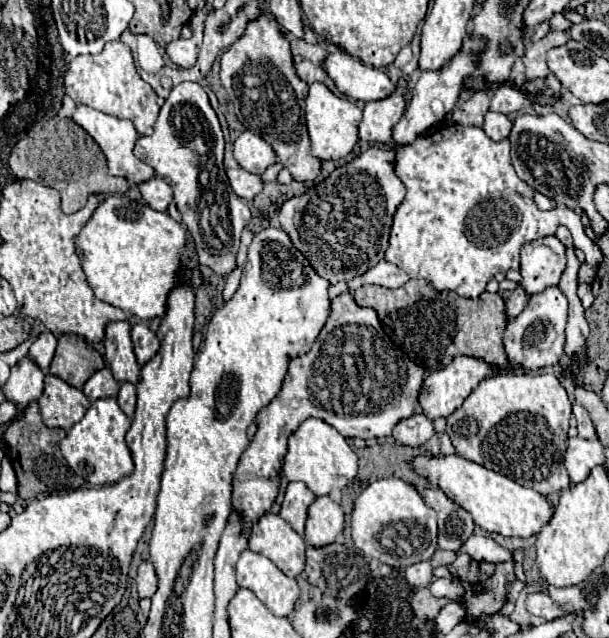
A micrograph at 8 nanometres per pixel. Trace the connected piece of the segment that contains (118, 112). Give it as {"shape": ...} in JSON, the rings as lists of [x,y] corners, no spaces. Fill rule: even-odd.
{"shape":[[[121,40],[107,42],[101,54],[77,56],[65,72],[65,92],[75,104],[85,104],[99,112],[131,120],[139,134],[149,136],[153,132],[155,116],[159,114],[157,94],[145,80],[141,80],[131,56],[131,48]]]}

